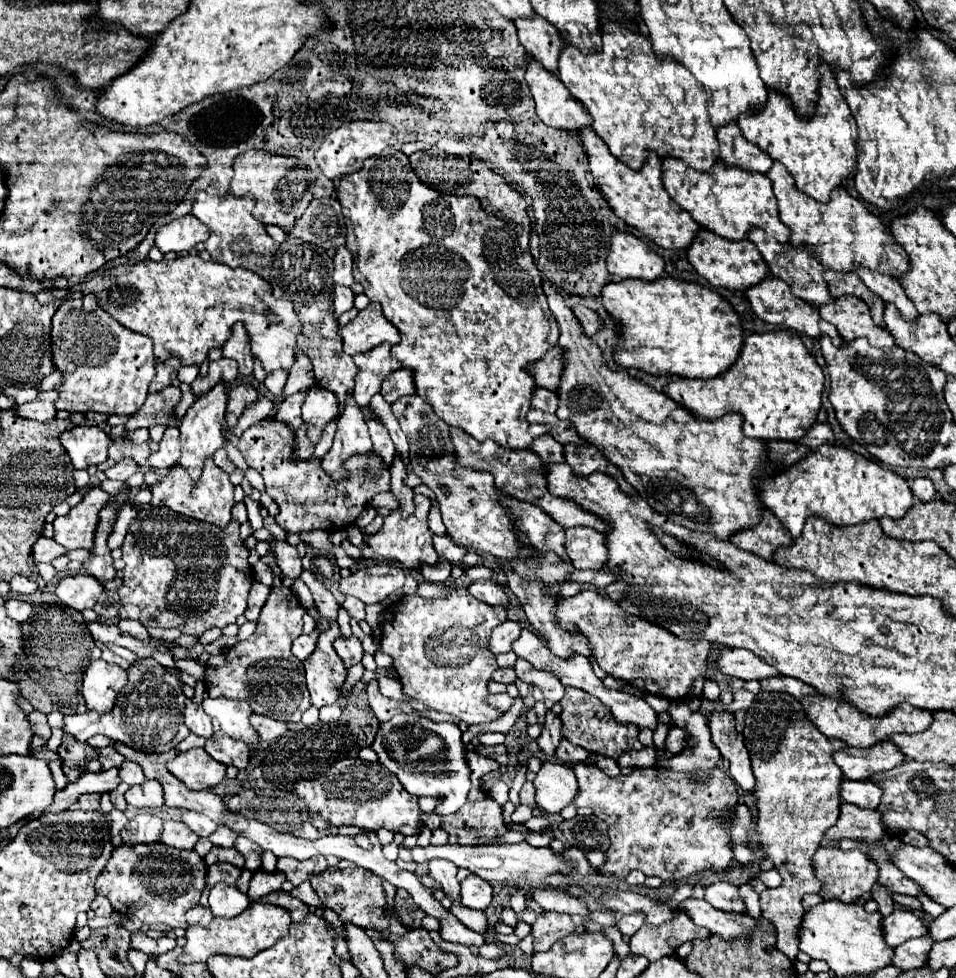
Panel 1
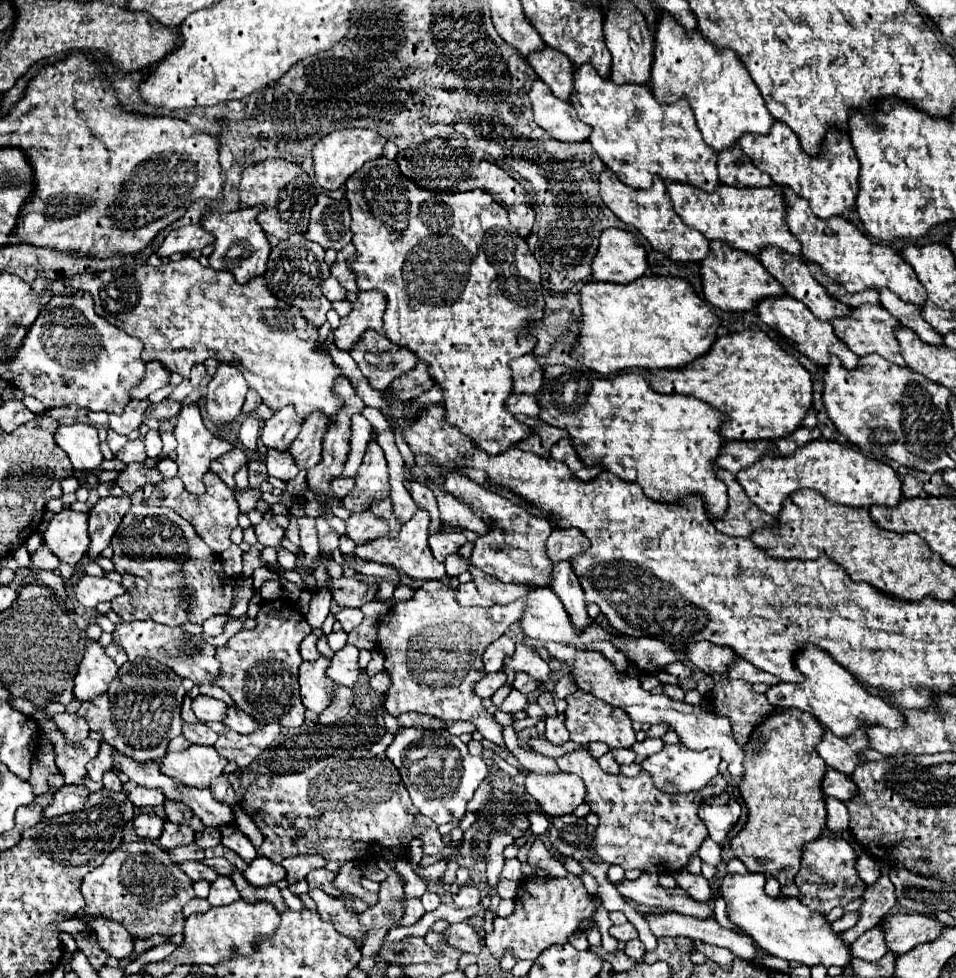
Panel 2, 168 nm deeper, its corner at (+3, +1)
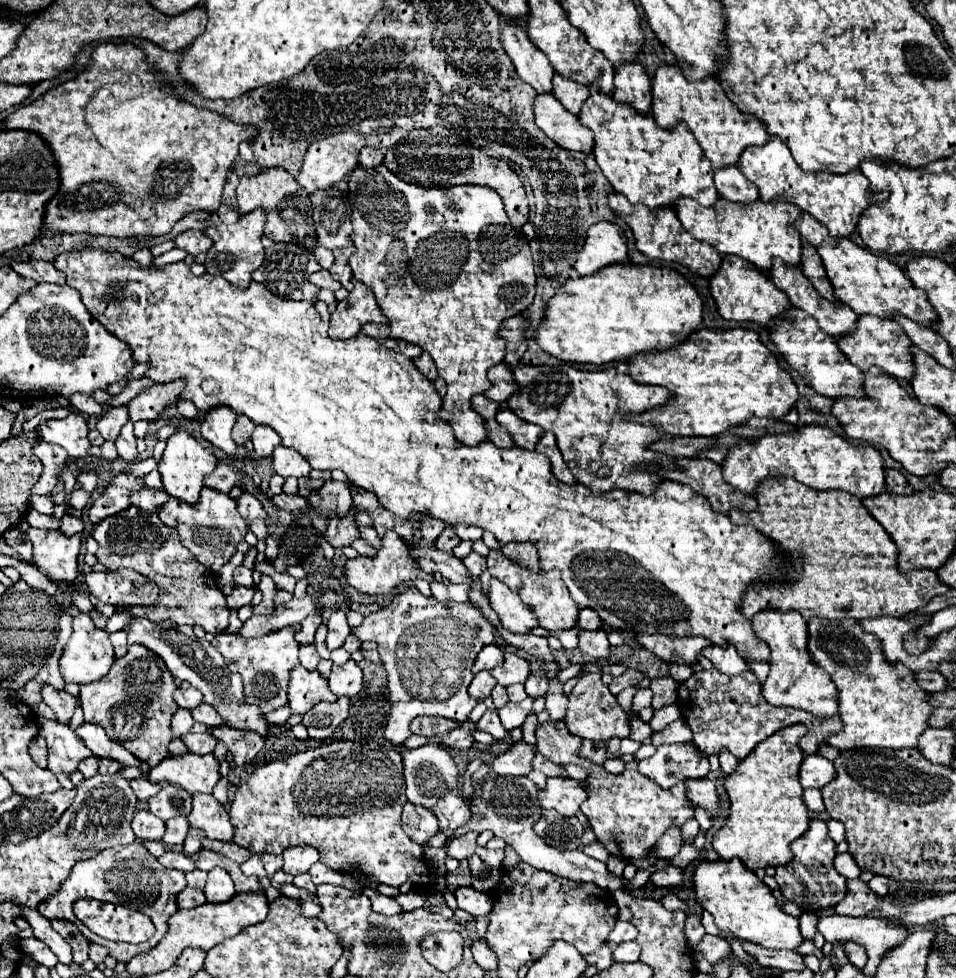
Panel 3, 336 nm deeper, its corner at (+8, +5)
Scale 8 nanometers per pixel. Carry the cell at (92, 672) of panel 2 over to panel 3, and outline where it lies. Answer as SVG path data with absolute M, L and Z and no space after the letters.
M89 614L75 616L73 618L73 634L71 634L67 646L63 648L63 654L61 654L61 660L59 660L61 674L63 674L65 682L79 684L79 686L97 682L109 672L113 662L115 662L115 656L113 656L113 646L109 642L109 634L105 630L99 630L93 624L93 620L89 618Z

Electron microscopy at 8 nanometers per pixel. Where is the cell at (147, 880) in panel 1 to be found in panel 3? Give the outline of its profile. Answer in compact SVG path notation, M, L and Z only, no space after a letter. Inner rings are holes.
M133 842L127 846L111 846L101 850L95 858L77 862L67 878L67 884L59 888L59 894L51 895L51 898L45 898L39 904L39 914L45 916L47 920L67 920L78 926L83 935L92 943L103 944L111 952L111 956L119 962L129 962L135 954L141 954L145 950L151 950L169 930L169 916L177 912L177 894L185 888L185 874L179 870L169 870L159 864L159 860L141 844ZM79 898L95 898L95 900L107 900L115 904L123 904L133 910L143 910L153 924L155 924L155 934L151 940L143 944L125 944L125 942L116 942L104 939L89 930L84 924L77 920L71 910L71 904Z

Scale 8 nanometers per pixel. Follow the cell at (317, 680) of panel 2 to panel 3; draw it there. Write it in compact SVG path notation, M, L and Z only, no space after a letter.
M295 666L291 670L291 680L289 680L291 712L305 714L321 700L327 700L327 702L337 700L327 686L327 678L323 678L317 670L305 670L303 666Z

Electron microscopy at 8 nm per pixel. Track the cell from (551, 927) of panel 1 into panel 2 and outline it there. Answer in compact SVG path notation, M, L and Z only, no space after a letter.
M528 876L520 880L514 898L514 912L508 918L494 920L494 930L492 934L486 934L484 944L498 960L504 952L512 952L516 960L536 960L548 946L566 944L570 936L580 930L584 920L592 920L596 910L592 896L586 892L578 876Z

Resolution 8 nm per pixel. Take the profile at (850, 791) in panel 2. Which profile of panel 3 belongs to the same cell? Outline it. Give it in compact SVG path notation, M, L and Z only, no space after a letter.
M815 754L815 756L805 756L801 770L799 770L799 782L803 788L823 788L831 780L835 780L837 772L831 760Z

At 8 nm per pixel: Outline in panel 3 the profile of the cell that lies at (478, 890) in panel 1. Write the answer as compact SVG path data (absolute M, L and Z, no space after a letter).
M459 886L455 890L455 898L459 902L459 908L471 912L473 916L483 916L483 914L489 914L493 910L491 894L479 892L471 886Z

